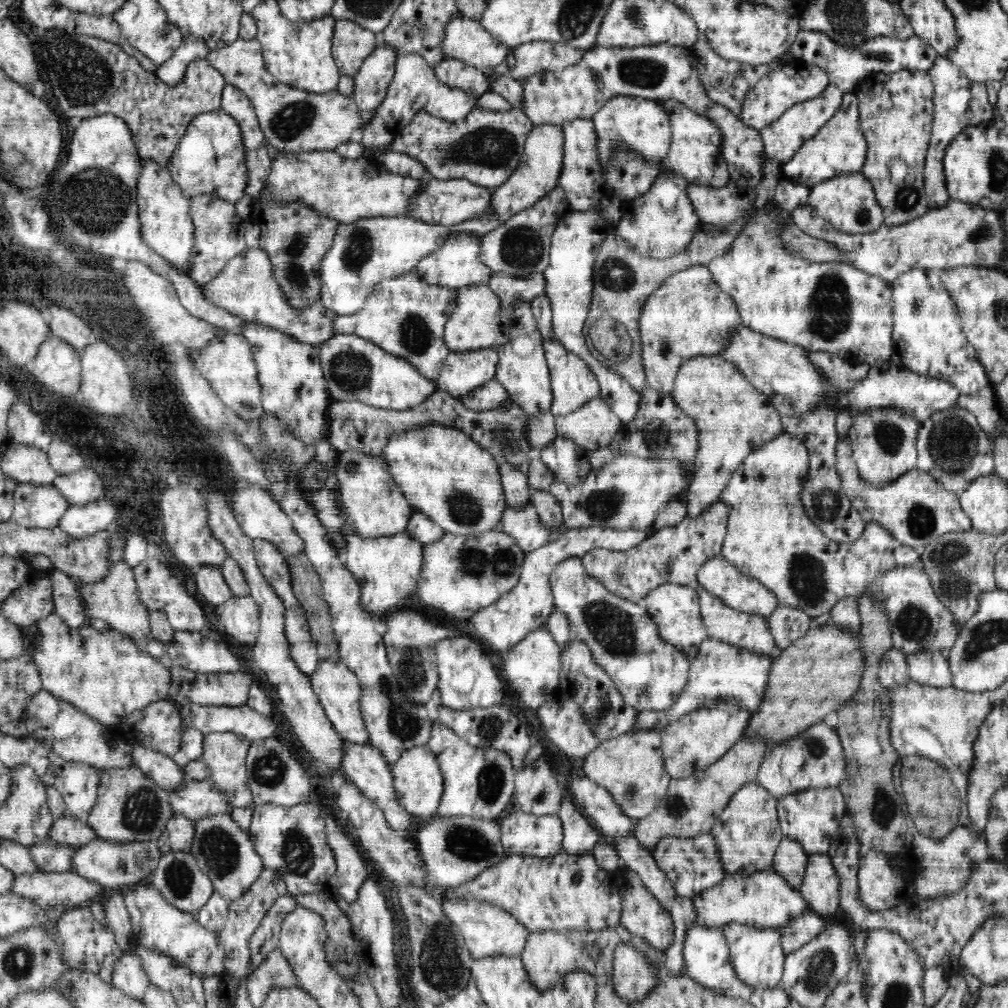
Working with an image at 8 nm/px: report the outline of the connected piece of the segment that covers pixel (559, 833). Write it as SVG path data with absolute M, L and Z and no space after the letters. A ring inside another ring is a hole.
M514 810L501 824L501 844L507 855L552 857L563 852L563 824L556 814L530 814Z

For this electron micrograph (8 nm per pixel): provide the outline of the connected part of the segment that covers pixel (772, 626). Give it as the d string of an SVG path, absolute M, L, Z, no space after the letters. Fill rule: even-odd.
M781 605L769 617L767 623L774 648L771 655L777 657L793 641L806 634L810 617L802 610Z

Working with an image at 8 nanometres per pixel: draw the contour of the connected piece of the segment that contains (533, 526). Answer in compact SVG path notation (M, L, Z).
M532 504L517 511L507 507L503 514L504 522L500 530L513 536L525 553L536 550L560 536L560 532L554 527L548 528L540 521L540 516Z

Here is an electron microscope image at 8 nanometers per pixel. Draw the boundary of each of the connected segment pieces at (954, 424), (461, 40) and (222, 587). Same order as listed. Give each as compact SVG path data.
M956 406L947 411L938 411L932 414L918 428L916 436L917 468L934 475L946 490L959 494L965 491L973 480L995 472L992 440L988 440L976 417L963 408Z
M466 16L454 17L454 20L450 22L450 26L447 26L446 32L441 44L441 48L445 50L445 55L462 60L464 63L481 70L488 82L486 91L492 91L491 82L493 78L499 71L509 68L511 62L513 62L514 48L510 48L496 40L481 26L480 21L477 22Z
M200 565L194 568L197 592L202 594L206 602L214 606L226 602L233 596L220 567Z

